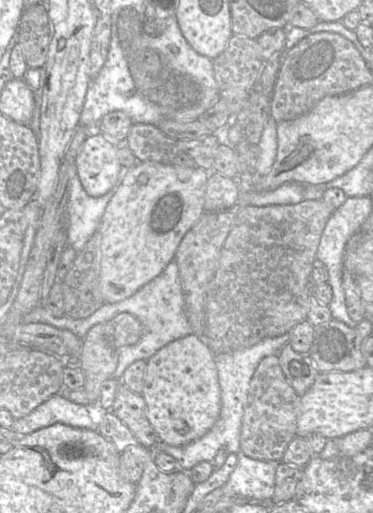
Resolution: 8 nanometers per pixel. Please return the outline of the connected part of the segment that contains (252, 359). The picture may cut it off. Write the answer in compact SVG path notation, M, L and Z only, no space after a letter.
M289 333L278 337L267 337L259 343L243 349L215 355L221 393L221 411L216 423L200 438L184 445L173 446L157 439L155 447L149 447L152 452L163 451L173 456L177 461L177 469L190 470L200 461L210 462L220 449L228 453L240 452L240 434L244 403L247 398L250 380L259 364L266 356L278 354L281 348L289 342Z

